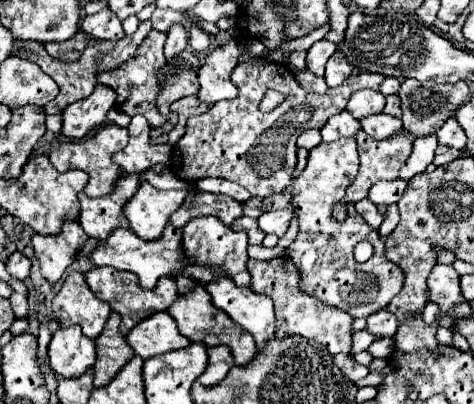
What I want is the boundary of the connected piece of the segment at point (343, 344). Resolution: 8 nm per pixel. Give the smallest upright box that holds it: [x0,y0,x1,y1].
[247,257,353,355]

